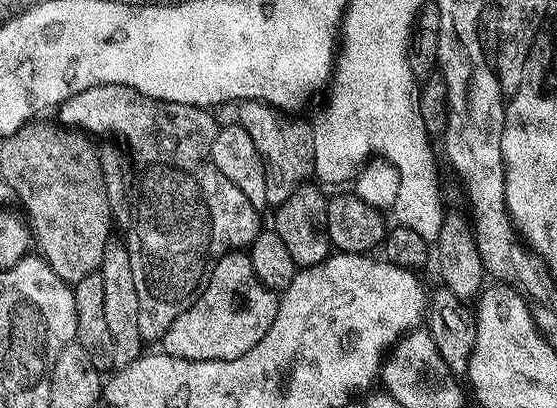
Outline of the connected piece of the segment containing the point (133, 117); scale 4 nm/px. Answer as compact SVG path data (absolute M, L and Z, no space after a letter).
M100 85L87 87L87 91L79 91L79 95L71 95L56 110L60 124L72 127L77 131L88 130L93 133L110 133L122 146L127 147L129 160L133 163L135 180L129 206L131 215L127 232L129 241L129 262L131 263L131 279L135 279L135 295L139 295L139 331L142 342L160 342L165 336L167 327L199 299L209 282L211 271L219 259L228 253L244 250L252 245L257 234L263 228L258 210L253 204L215 167L209 158L211 143L215 143L215 135L219 121L212 117L208 108L199 105L184 105L170 101L156 101L153 97L144 97L139 91L122 85Z

